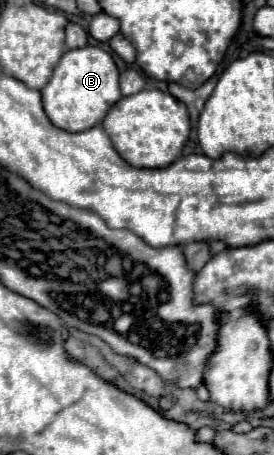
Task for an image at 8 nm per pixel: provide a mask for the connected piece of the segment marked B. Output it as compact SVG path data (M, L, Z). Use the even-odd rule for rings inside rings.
M98 46L68 50L52 72L50 82L42 88L44 112L50 122L68 132L88 130L104 120L104 114L122 98L118 88L118 68L108 52Z

